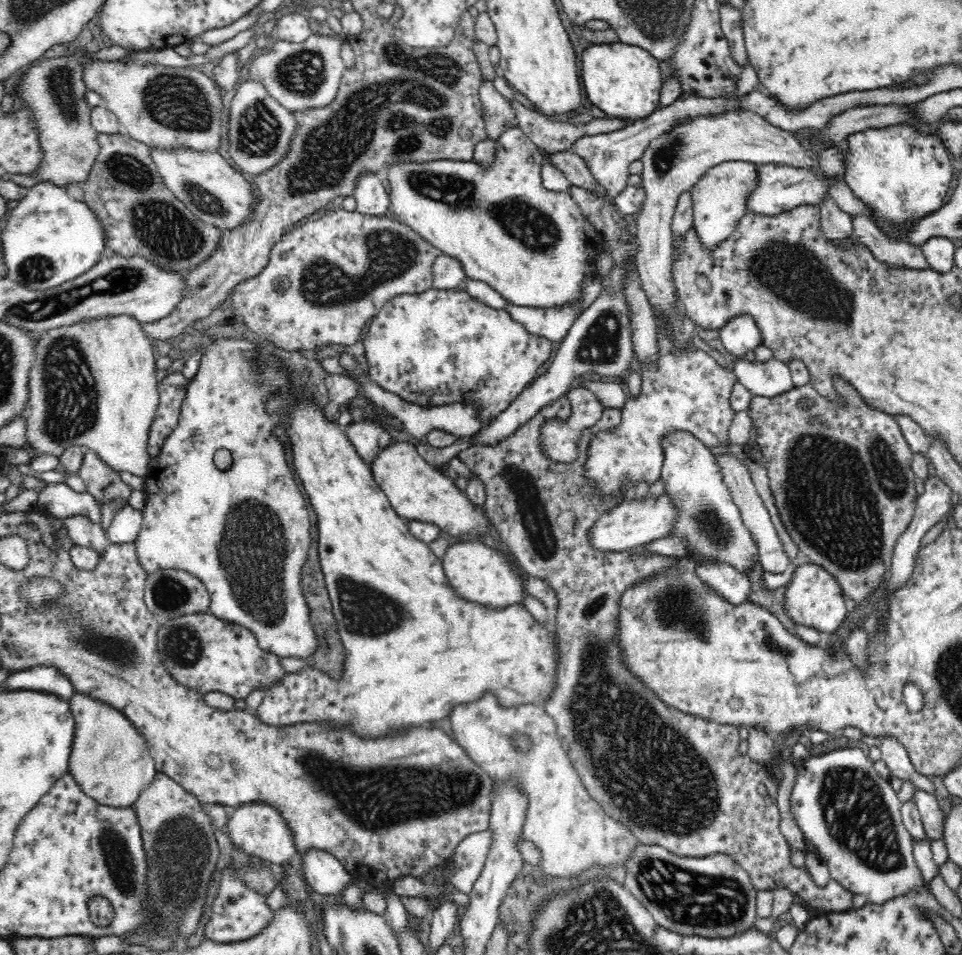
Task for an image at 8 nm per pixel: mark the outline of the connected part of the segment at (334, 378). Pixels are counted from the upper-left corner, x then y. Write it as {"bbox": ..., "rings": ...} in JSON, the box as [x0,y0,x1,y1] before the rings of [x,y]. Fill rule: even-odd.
{"bbox":[323,374,356,420],"rings":[[[328,374],[325,379],[328,402],[323,412],[330,420],[338,419],[340,410],[356,397],[356,383],[348,375]]]}

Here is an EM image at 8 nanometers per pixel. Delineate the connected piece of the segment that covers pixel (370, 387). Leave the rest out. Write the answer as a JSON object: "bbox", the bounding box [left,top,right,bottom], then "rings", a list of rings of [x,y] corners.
{"bbox":[359,376,484,441],"rings":[[[361,376],[359,380],[362,382],[365,396],[368,396],[375,404],[378,404],[388,413],[392,414],[403,424],[412,436],[419,438],[422,441],[425,439],[426,434],[434,429],[450,432],[457,437],[470,438],[476,436],[484,426],[480,423],[478,415],[476,415],[476,409],[474,409],[470,403],[452,403],[444,406],[420,407],[416,404],[408,403],[404,401],[404,399],[396,396],[396,394],[392,394],[382,389],[382,387],[376,385],[368,376],[365,378],[364,376]]]}

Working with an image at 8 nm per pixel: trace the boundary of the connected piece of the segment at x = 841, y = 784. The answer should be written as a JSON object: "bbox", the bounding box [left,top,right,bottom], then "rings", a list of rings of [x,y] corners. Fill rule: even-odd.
{"bbox":[789,749,927,904],"rings":[[[858,749],[840,750],[828,757],[808,757],[795,761],[795,781],[789,798],[794,821],[802,831],[810,851],[826,863],[832,881],[855,894],[858,901],[868,896],[868,902],[882,904],[904,892],[927,888],[914,861],[913,842],[904,826],[901,804],[889,778],[874,770],[871,761]]]}

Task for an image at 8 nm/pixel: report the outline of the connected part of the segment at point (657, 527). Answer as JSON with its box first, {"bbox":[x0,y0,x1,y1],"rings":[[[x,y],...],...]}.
{"bbox":[588,491,676,552],"rings":[[[663,491],[657,499],[652,499],[650,496],[643,501],[627,499],[608,513],[602,514],[592,524],[592,528],[588,530],[588,543],[590,547],[602,552],[626,551],[638,544],[648,544],[652,540],[666,537],[668,530],[674,524],[674,518],[676,518],[676,509]]]}

